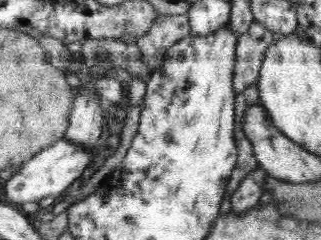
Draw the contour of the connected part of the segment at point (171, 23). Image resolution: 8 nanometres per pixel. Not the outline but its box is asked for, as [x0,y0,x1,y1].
[135,16,191,69]

